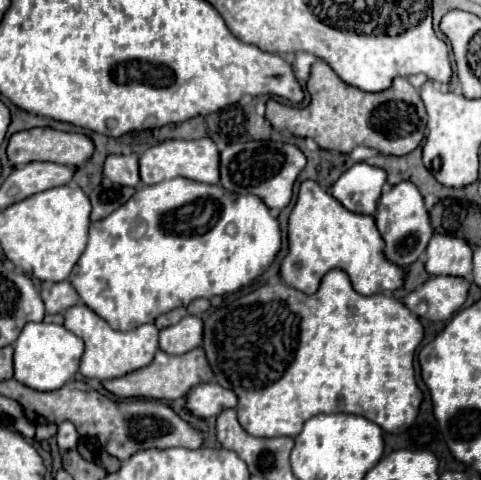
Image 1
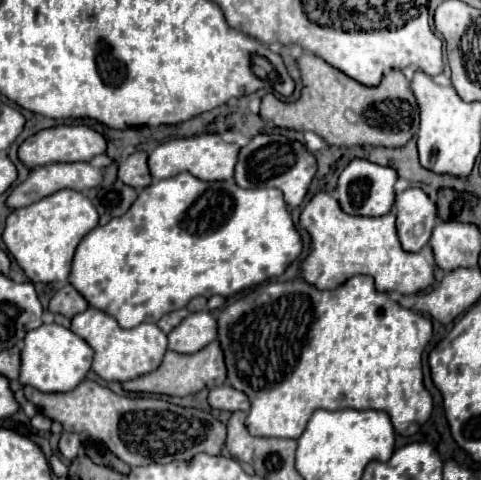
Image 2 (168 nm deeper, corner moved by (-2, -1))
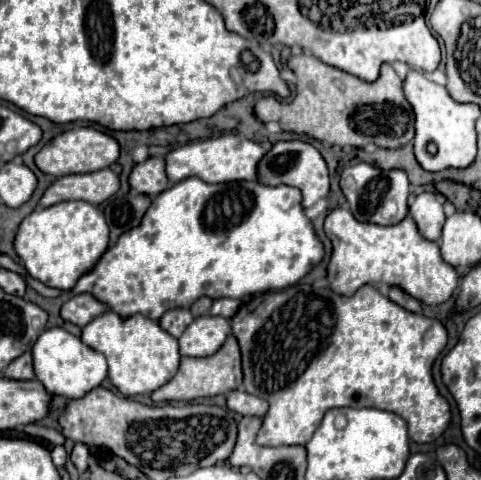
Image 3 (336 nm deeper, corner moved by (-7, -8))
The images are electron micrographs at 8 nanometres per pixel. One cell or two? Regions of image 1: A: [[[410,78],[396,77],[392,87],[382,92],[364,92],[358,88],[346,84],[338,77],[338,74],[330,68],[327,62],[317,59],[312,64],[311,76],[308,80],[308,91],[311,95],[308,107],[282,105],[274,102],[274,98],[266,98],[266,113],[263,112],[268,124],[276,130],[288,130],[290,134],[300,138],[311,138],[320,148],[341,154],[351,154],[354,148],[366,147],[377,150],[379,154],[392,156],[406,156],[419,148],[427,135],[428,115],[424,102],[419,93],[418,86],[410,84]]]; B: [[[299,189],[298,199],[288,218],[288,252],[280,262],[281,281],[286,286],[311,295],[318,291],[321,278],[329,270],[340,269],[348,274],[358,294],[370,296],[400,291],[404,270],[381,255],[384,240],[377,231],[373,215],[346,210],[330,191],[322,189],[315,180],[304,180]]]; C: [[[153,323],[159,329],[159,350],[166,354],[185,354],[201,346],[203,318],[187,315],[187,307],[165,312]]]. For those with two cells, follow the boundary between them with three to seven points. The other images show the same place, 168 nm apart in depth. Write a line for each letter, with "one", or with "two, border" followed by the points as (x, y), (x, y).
A: one
B: one
C: two, border (186, 315), (172, 325), (159, 329)

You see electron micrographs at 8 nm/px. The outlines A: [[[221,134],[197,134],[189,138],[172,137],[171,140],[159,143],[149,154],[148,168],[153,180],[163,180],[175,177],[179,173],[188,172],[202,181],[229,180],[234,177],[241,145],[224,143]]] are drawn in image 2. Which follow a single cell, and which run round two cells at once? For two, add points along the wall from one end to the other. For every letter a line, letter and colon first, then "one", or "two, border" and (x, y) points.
A: one

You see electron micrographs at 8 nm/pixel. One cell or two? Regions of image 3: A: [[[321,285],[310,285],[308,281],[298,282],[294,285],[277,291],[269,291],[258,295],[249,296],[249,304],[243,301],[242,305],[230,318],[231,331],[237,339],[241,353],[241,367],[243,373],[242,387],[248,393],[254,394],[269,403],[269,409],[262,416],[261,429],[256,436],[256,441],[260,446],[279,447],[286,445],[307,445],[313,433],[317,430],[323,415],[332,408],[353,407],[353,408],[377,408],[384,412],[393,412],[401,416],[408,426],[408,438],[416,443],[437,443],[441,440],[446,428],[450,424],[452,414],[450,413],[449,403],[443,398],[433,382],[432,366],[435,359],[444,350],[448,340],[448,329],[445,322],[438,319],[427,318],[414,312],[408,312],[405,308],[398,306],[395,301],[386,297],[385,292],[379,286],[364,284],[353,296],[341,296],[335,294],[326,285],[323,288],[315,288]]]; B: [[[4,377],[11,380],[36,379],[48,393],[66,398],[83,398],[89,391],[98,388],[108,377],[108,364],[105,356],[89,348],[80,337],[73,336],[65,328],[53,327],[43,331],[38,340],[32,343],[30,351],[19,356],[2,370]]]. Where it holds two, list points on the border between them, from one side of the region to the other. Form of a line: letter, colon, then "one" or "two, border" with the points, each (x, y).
A: one
B: two, border (30, 351), (32, 365), (35, 378)

